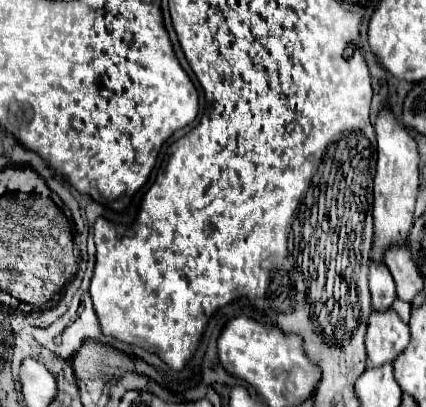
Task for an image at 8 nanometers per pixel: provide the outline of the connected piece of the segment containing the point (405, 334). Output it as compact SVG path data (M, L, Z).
M373 310L365 334L369 366L377 368L393 362L399 354L405 352L409 338L409 326L399 320L395 310L389 310L389 314L379 314L377 310Z

